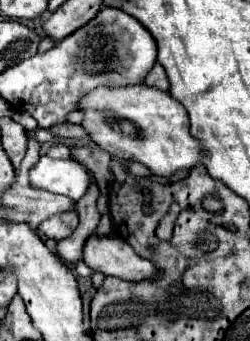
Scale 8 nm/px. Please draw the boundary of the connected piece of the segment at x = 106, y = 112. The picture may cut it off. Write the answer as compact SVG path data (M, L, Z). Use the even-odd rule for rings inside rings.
M137 84L137 86L131 86L131 88L105 88L105 86L101 86L101 88L95 88L93 92L89 92L89 96L83 96L79 108L85 112L85 118L83 118L81 124L91 134L93 142L99 148L107 150L113 158L141 162L155 176L171 178L179 170L195 168L205 158L205 150L201 148L199 138L195 138L189 132L189 116L185 112L183 104L173 100L167 92L149 88L145 84Z

